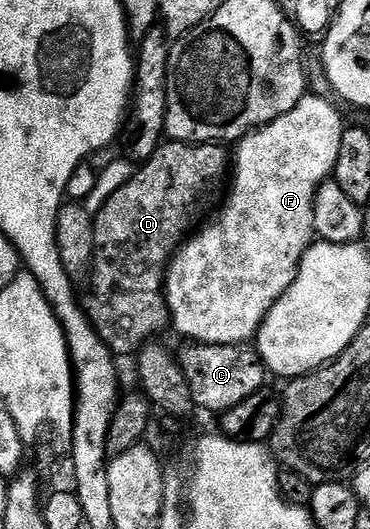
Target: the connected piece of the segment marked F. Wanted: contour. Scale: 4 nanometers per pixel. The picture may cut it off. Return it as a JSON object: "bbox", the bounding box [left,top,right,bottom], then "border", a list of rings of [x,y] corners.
{"bbox":[165,94,345,346],"border":[[[323,94],[303,96],[289,114],[238,141],[236,148],[239,149],[233,152],[231,193],[227,196],[227,205],[212,224],[205,225],[199,233],[196,231],[167,265],[165,295],[167,309],[171,312],[170,327],[176,328],[184,336],[184,341],[240,346],[254,341],[272,306],[289,286],[293,286],[299,264],[316,239],[315,195],[322,184],[332,179],[337,153],[341,150],[345,121],[327,98]]]}

